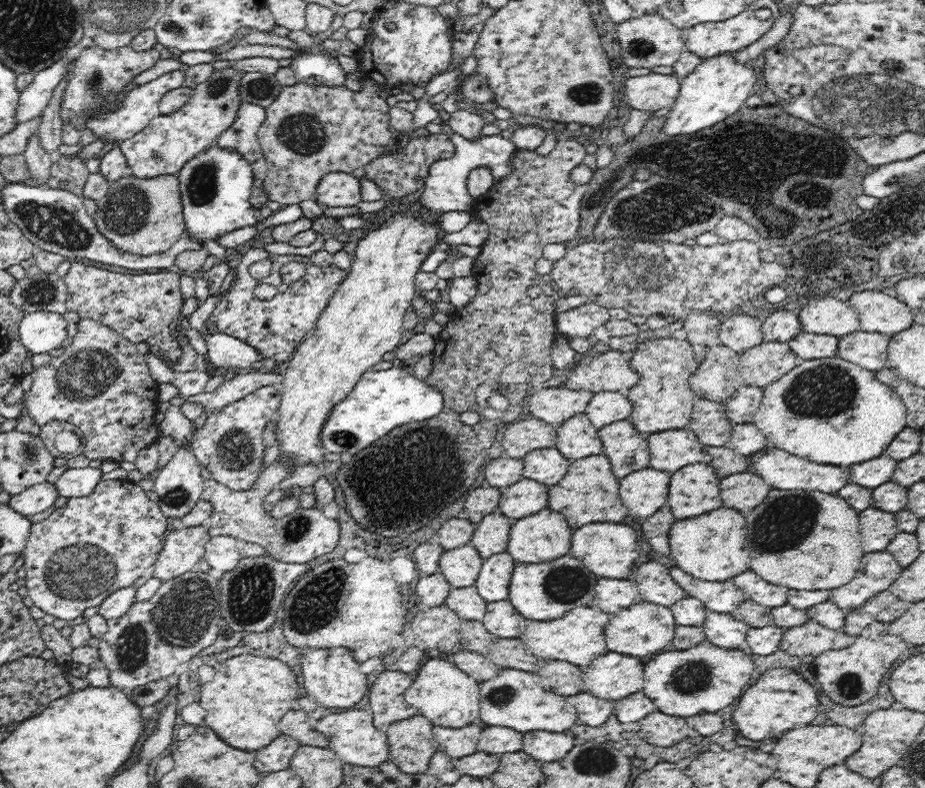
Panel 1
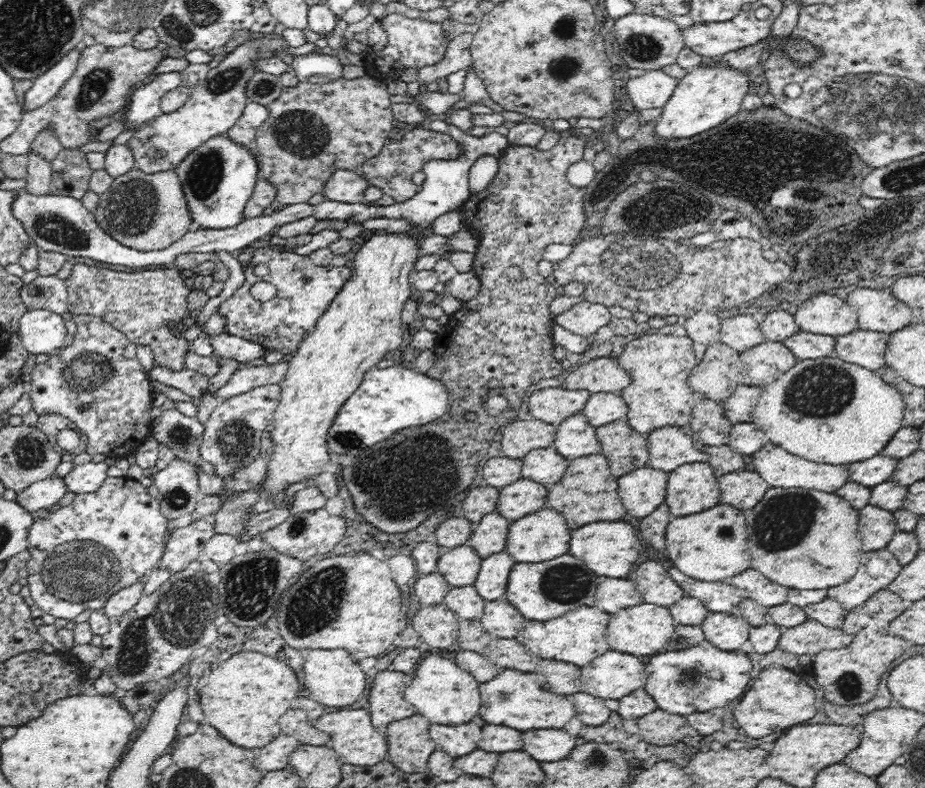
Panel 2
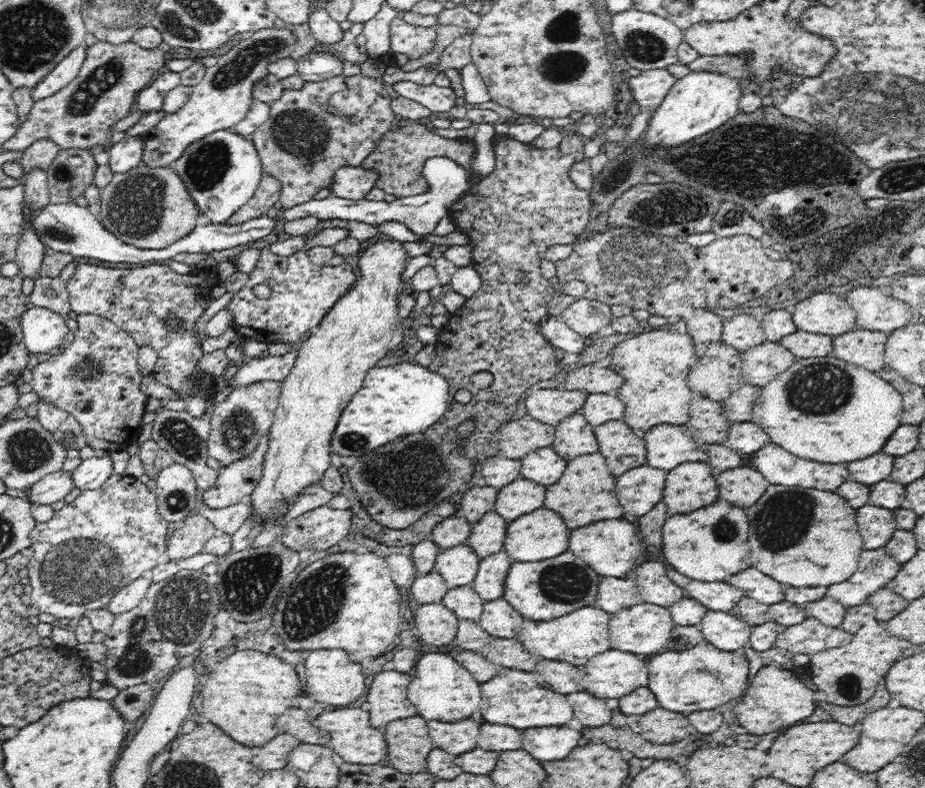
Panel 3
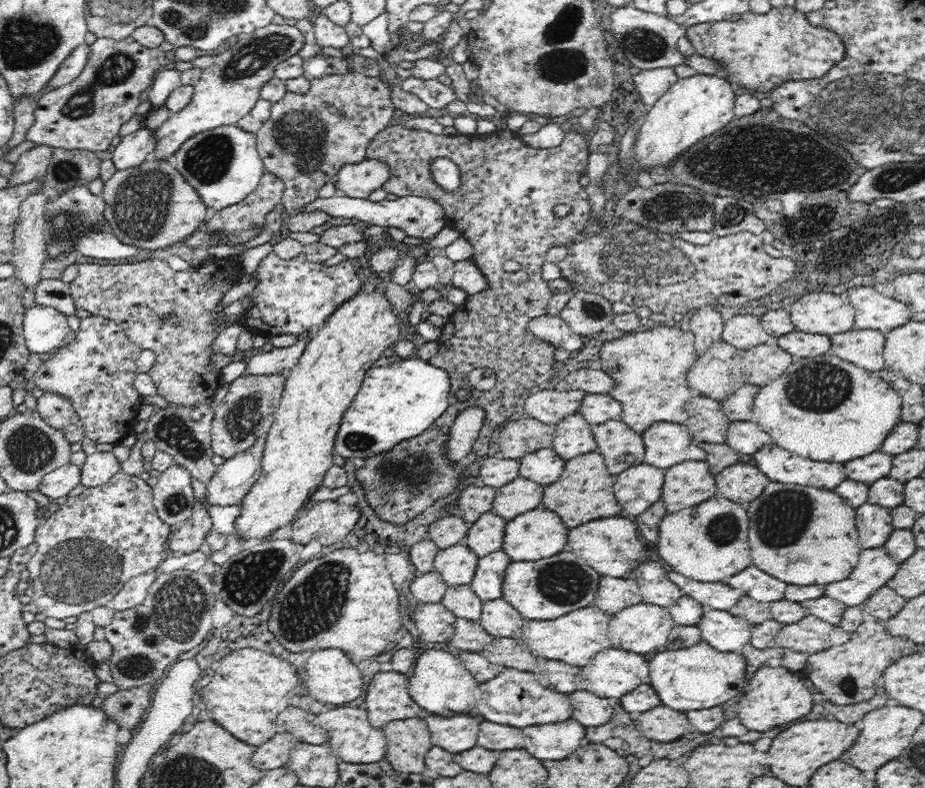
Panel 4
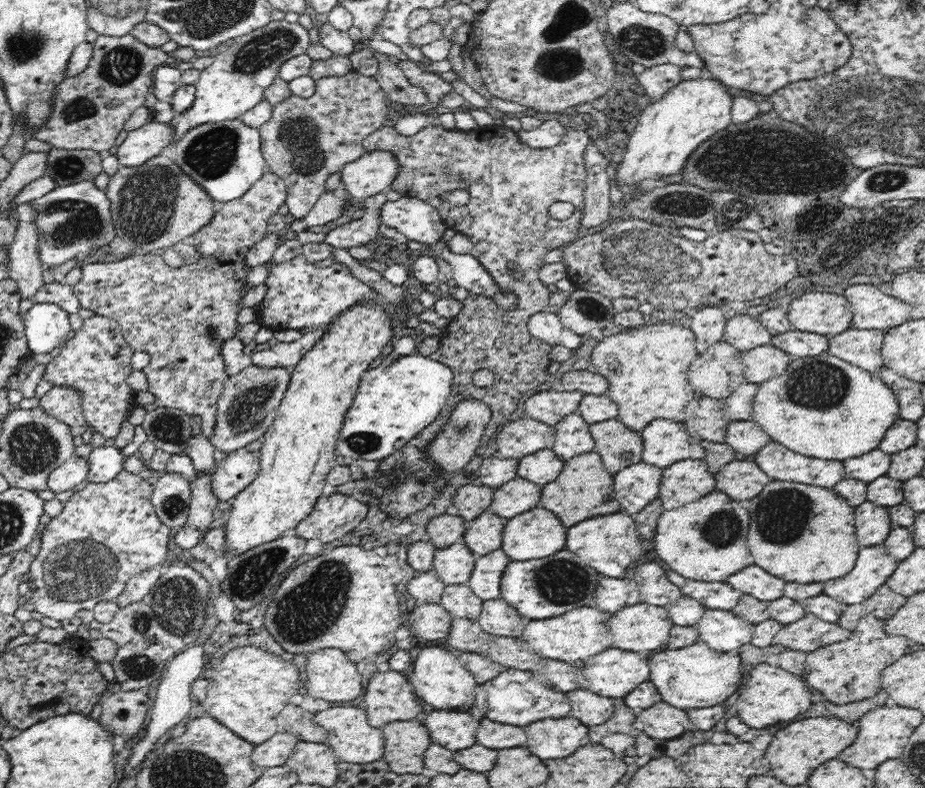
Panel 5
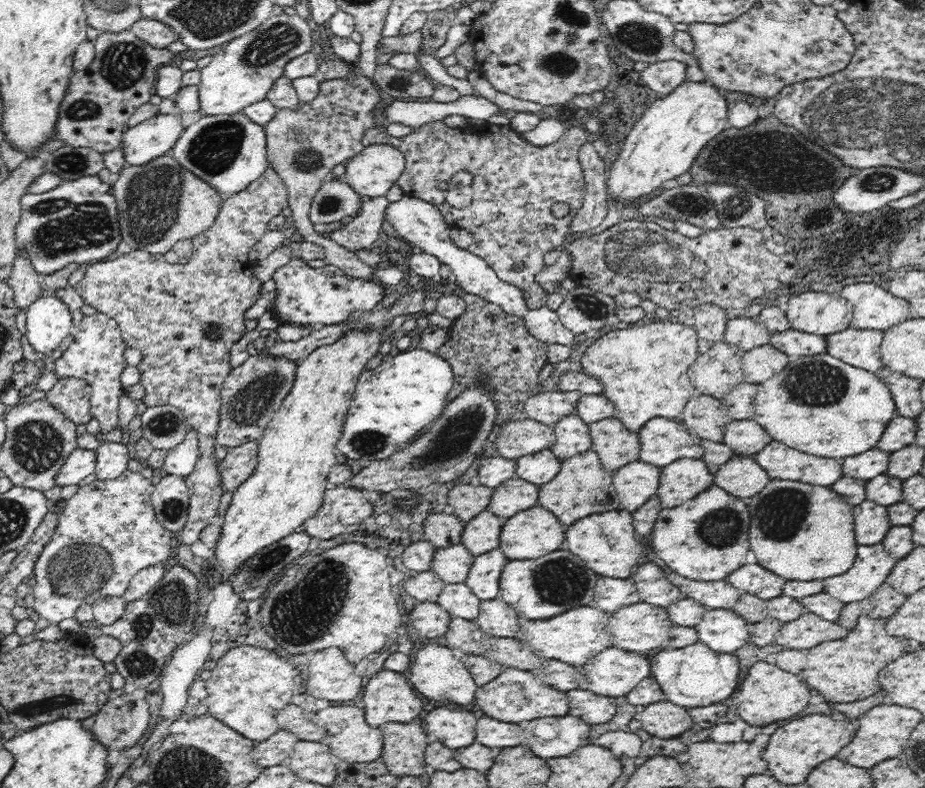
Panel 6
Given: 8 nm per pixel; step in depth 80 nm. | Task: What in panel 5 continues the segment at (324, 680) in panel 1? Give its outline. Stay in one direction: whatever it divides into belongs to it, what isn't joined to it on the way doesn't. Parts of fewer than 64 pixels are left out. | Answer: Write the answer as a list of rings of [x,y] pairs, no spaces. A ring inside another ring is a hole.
[[[340,649],[313,651],[306,666],[303,682],[306,682],[307,694],[314,699],[350,702],[362,694],[362,677],[356,665]]]

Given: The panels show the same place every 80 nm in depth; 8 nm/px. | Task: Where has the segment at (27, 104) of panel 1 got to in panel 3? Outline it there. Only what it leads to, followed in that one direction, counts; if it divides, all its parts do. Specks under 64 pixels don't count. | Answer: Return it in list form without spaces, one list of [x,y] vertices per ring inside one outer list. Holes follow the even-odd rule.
[[[85,45],[70,51],[42,80],[38,80],[38,84],[31,89],[30,97],[32,101],[38,102],[40,99],[52,96],[55,92],[62,90],[66,84],[70,84],[84,62],[86,56]]]

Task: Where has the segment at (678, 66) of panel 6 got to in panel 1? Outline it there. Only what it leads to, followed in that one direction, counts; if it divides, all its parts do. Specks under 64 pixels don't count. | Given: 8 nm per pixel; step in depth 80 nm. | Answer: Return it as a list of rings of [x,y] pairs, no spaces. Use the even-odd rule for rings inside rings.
[[[649,73],[627,78],[625,95],[632,108],[655,112],[664,107],[672,107],[680,87],[681,82],[674,75]]]

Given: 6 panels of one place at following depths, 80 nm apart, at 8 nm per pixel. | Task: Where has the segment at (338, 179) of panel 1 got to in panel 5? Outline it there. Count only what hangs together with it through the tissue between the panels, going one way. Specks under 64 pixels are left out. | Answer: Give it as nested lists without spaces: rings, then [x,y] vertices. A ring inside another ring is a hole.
[[[370,151],[342,167],[340,182],[354,199],[386,192],[398,174],[398,161],[386,151]]]

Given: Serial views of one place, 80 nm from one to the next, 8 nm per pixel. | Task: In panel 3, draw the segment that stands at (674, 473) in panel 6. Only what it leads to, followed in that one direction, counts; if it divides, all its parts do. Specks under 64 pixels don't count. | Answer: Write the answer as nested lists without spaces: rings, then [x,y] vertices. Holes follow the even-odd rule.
[[[685,462],[667,471],[663,490],[667,513],[687,514],[716,502],[719,490],[712,474],[710,466],[698,462]]]

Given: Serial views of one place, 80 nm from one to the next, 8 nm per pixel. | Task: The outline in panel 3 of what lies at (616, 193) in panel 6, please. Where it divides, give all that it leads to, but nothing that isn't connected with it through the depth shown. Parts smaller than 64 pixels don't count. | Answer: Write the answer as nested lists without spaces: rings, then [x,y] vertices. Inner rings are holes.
[[[691,70],[689,74],[674,83],[662,104],[657,106],[645,129],[645,144],[651,148],[676,146],[694,140],[706,132],[712,132],[714,128],[720,128],[726,120],[734,118],[741,112],[739,107],[741,96],[742,89],[738,78],[721,72]]]

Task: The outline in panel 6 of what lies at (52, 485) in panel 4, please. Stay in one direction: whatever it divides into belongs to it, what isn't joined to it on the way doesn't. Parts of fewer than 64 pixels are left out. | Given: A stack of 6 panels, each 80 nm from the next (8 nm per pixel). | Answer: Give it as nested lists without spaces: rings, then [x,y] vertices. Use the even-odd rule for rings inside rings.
[[[76,447],[54,476],[54,485],[61,488],[72,484],[78,485],[83,478],[94,473],[94,464],[96,464],[94,451]]]

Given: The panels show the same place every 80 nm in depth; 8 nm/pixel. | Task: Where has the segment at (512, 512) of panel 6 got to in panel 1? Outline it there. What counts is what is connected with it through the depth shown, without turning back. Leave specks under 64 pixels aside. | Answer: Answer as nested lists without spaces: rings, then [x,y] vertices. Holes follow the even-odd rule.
[[[523,476],[512,486],[499,489],[501,499],[497,512],[513,521],[533,516],[548,508],[549,487]]]

